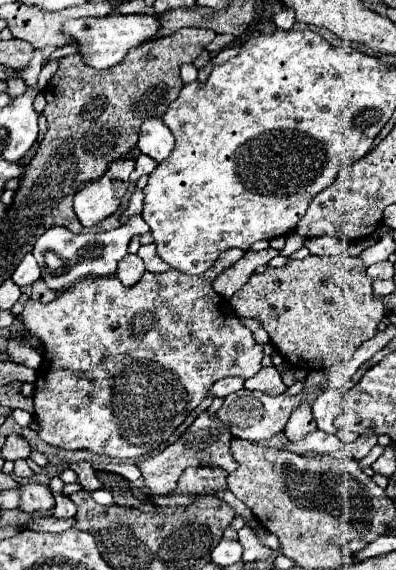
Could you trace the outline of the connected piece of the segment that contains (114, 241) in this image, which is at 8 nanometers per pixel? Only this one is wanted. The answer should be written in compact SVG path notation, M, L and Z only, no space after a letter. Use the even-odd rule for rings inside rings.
M142 214L140 216L134 216L134 220L130 220L130 224L126 226L120 226L116 230L110 230L110 232L82 232L82 234L74 234L70 232L68 228L62 228L62 226L54 226L54 228L48 228L40 238L38 242L34 244L34 258L42 270L42 278L44 282L60 292L68 286L72 286L74 282L86 278L86 276L110 276L116 272L116 264L128 254L128 242L132 236L136 234L146 234L150 228L144 224L144 218ZM46 250L52 250L56 252L60 258L60 268L50 268L46 264L46 258L42 258L42 254Z

